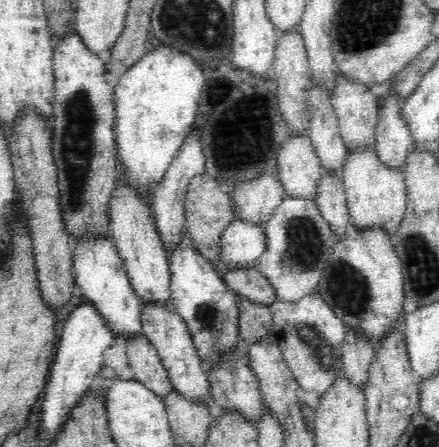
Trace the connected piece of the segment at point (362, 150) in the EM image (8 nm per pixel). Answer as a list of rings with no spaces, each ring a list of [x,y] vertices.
[[[357,145],[344,155],[341,178],[346,187],[349,221],[353,226],[364,228],[377,224],[393,237],[406,208],[404,175],[399,166],[387,166],[372,145]]]

